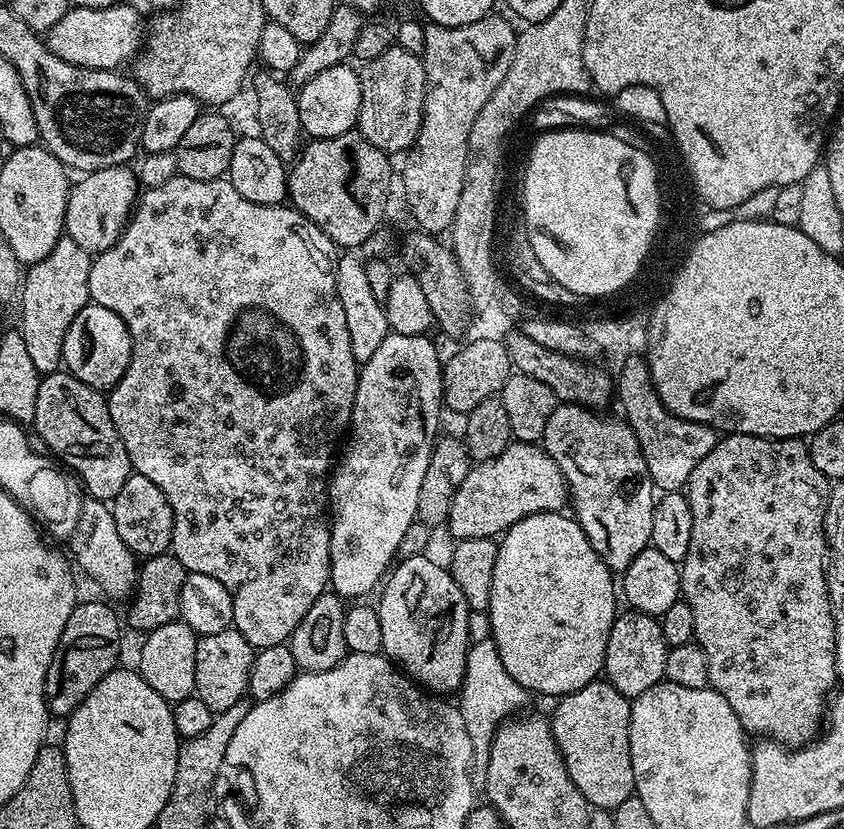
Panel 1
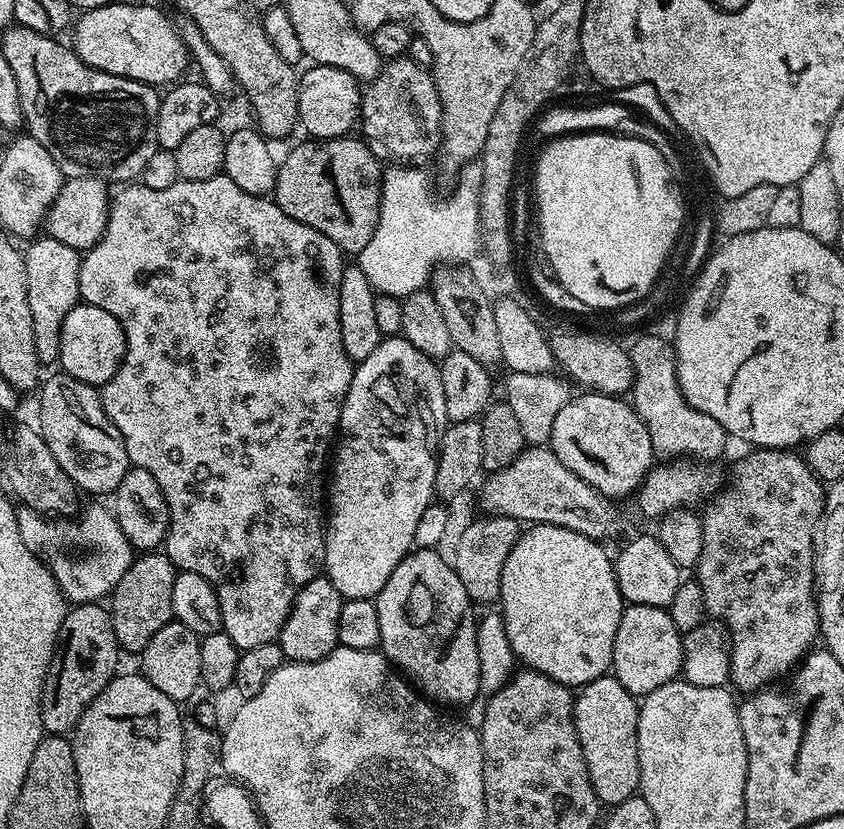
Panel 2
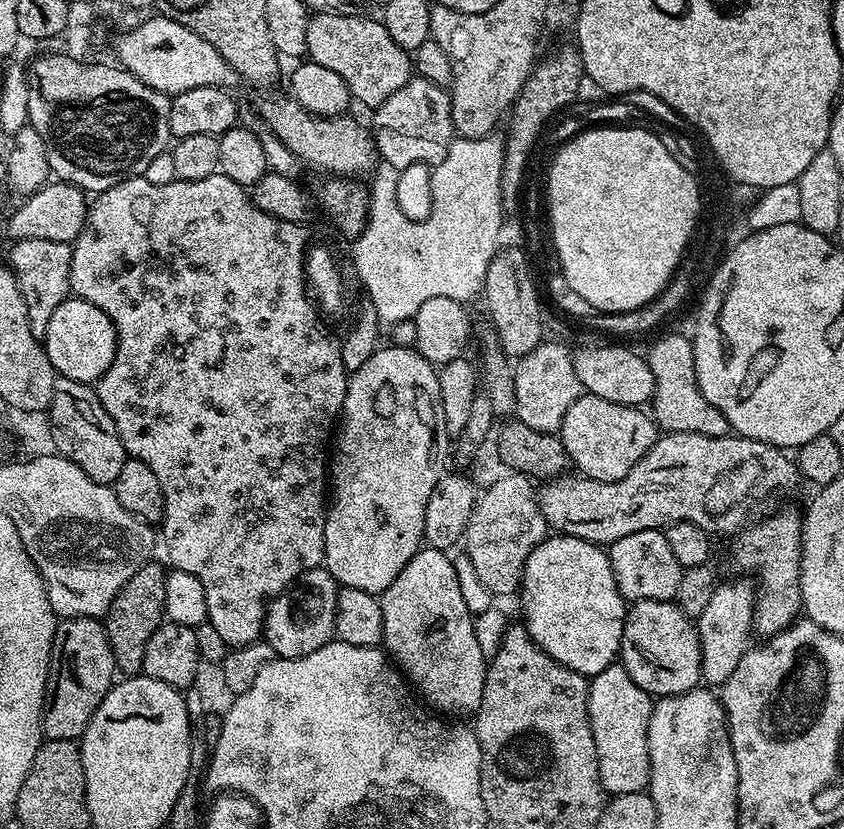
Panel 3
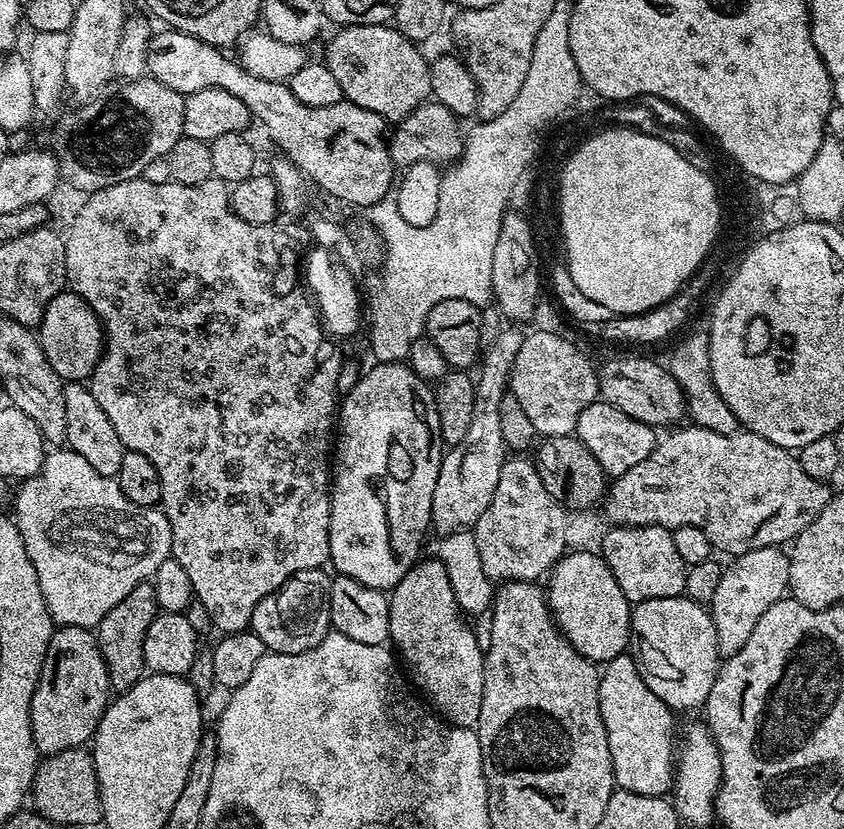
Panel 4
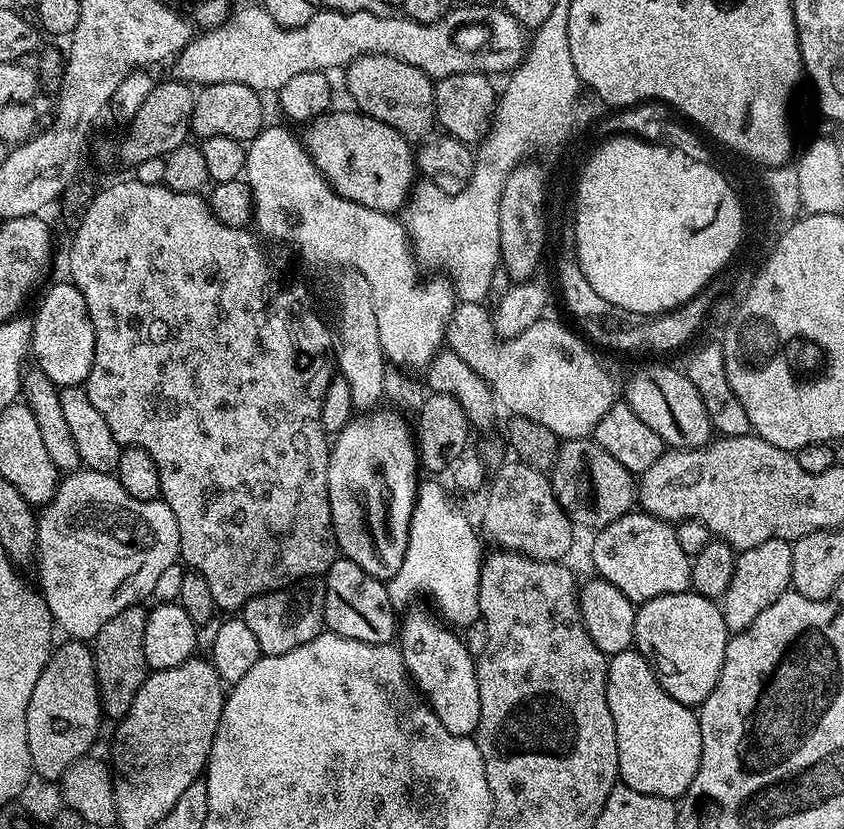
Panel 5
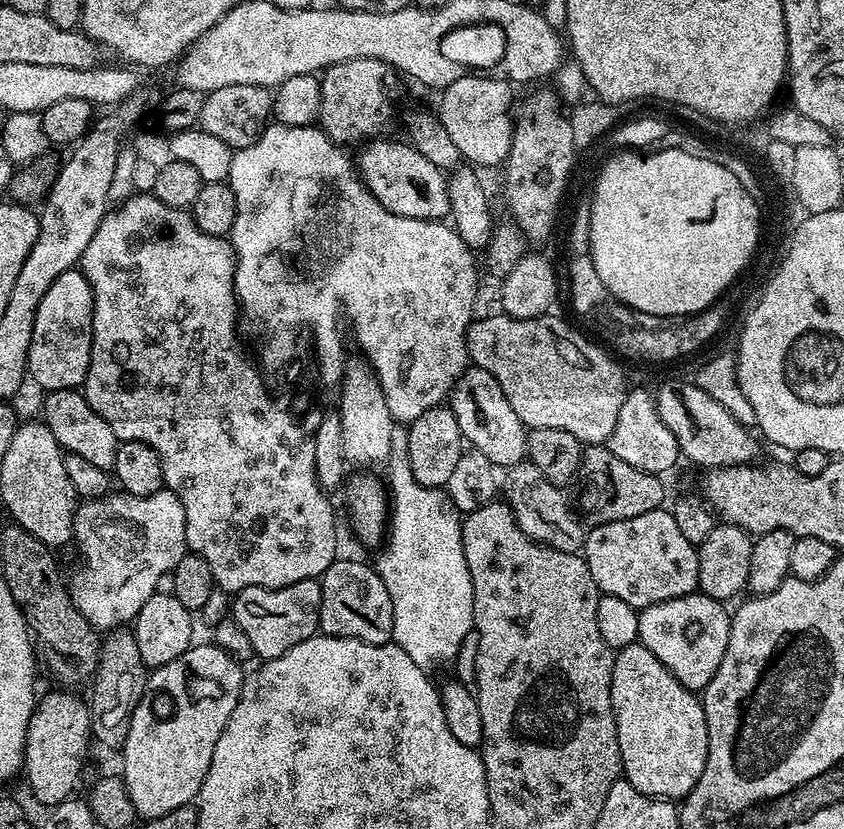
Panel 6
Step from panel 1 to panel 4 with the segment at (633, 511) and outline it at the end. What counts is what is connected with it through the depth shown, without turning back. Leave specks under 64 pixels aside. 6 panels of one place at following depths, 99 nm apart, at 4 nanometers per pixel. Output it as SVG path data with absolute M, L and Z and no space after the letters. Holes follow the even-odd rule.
M603 398L596 399L582 410L574 434L584 443L586 450L598 458L598 466L602 466L605 474L612 478L626 474L630 466L638 466L638 462L649 456L658 443L657 429L638 418L630 418L630 414L622 414L618 406L607 404Z

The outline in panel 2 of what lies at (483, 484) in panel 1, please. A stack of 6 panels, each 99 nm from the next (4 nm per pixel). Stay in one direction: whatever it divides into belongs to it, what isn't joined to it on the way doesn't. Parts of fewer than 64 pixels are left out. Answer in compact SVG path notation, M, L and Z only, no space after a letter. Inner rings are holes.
M528 446L521 452L518 458L514 458L514 462L510 466L506 466L502 470L491 473L487 477L488 481L478 489L478 508L481 513L490 516L509 516L515 520L523 522L525 525L531 526L533 524L549 524L550 526L562 526L566 530L574 530L578 534L586 534L586 538L597 542L607 541L607 536L612 536L620 528L620 512L615 503L609 500L598 490L594 490L594 486L590 486L586 482L582 482L582 478L578 478L578 474L574 474L574 470L566 470L566 466L562 466L560 459L552 453L551 447L548 446Z

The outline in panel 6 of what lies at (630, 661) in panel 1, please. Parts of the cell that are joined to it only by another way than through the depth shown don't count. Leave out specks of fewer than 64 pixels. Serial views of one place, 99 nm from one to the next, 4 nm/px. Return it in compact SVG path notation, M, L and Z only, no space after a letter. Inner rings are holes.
M693 594L639 609L638 643L646 646L682 686L699 693L722 666L722 654L726 654L726 642L730 642L732 618L724 608L719 600Z

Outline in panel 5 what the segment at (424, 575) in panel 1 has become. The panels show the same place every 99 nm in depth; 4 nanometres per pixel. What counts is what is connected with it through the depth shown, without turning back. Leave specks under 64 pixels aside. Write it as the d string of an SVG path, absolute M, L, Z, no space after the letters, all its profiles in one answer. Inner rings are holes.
M415 608L405 611L398 624L398 647L409 677L450 734L473 735L481 718L474 653L439 615L431 616L426 609Z

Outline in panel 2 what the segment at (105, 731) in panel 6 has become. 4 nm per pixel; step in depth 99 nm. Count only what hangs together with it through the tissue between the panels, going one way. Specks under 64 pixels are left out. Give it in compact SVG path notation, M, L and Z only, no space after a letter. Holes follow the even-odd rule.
M153 550L140 552L133 559L130 570L122 574L122 582L118 582L110 597L110 611L116 641L125 653L143 652L146 642L150 642L150 638L154 638L162 626L173 623L174 578L177 571L167 552Z

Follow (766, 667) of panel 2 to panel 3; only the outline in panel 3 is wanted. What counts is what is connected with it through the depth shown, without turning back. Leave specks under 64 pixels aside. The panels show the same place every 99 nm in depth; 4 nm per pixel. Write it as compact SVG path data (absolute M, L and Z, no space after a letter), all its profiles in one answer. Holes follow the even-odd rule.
M781 507L744 529L731 541L732 560L737 573L756 572L756 618L755 635L767 638L778 634L783 628L796 623L801 615L800 606L800 551L804 522L801 513L792 508Z

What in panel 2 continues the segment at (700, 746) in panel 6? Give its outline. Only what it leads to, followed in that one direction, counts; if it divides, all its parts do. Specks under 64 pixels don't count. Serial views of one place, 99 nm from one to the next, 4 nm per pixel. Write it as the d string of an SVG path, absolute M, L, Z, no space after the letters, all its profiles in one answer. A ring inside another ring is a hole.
M605 674L594 682L583 685L575 693L572 717L582 746L586 770L601 805L615 806L626 798L637 795L640 786L638 766L637 697L631 696L615 676Z

